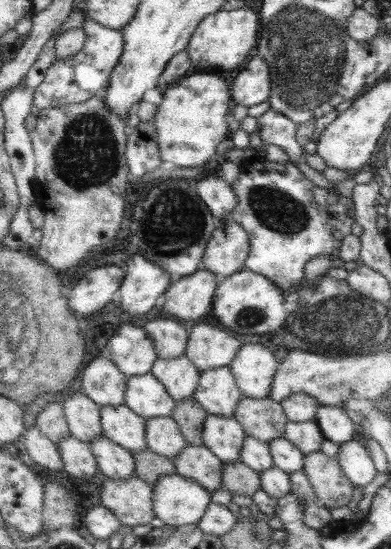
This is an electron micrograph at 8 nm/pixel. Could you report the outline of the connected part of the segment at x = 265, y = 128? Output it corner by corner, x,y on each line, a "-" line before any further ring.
267,109
256,118
257,132
263,144
272,144
282,148
288,156
288,162
295,165
295,160
304,153
302,146
295,141
297,125
280,112

